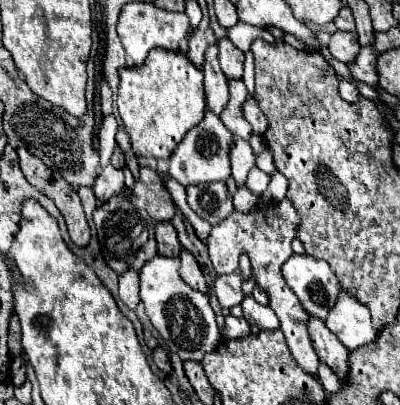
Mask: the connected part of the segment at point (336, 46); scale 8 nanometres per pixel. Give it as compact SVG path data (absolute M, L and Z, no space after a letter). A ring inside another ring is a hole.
M336 31L328 43L330 53L342 61L342 63L350 63L352 59L356 59L356 55L360 53L360 43L358 43L358 35L356 33L344 33L344 31Z

